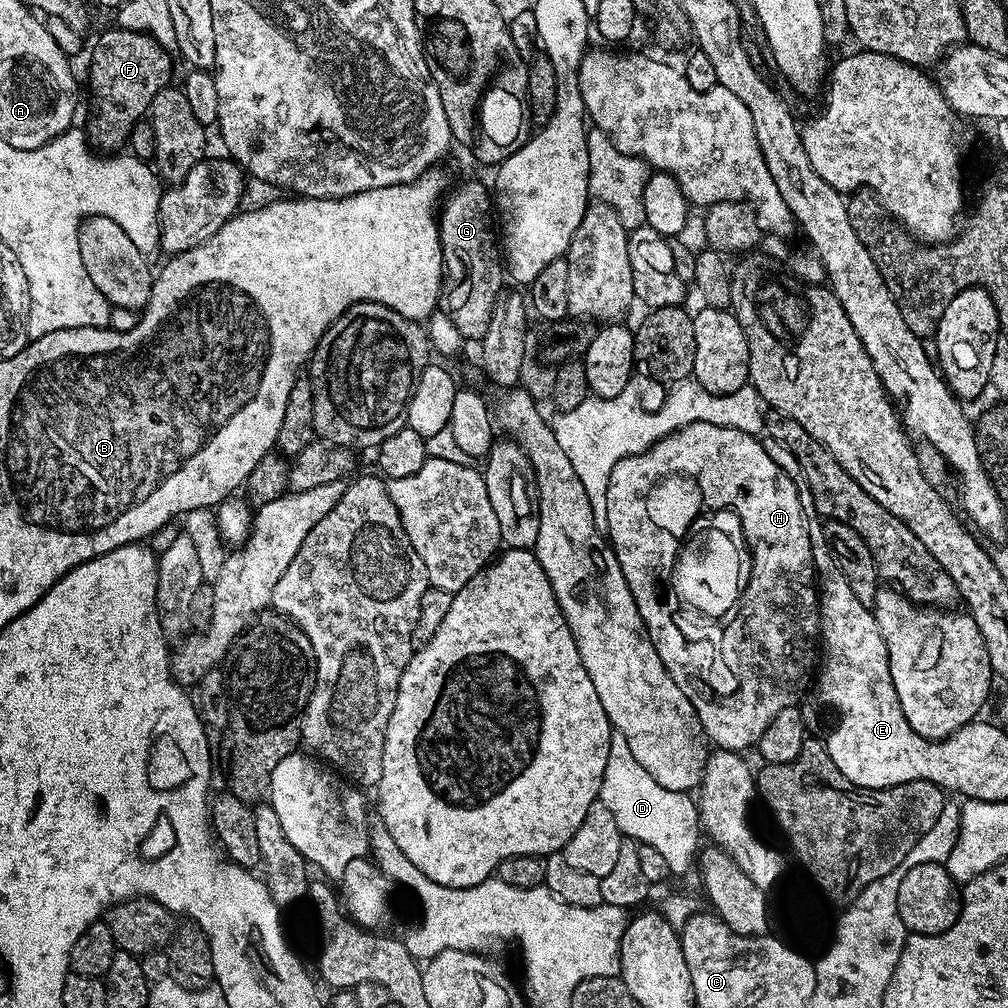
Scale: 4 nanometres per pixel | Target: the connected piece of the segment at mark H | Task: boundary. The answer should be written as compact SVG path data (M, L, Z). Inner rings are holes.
M694 422L670 433L657 444L651 444L645 452L622 458L622 462L610 470L610 482L602 504L606 539L618 558L618 566L622 566L630 594L634 594L638 614L642 614L649 632L661 632L661 636L654 639L654 650L658 650L658 658L662 658L662 666L666 666L670 678L678 682L678 690L682 690L682 694L690 700L702 722L705 737L723 751L742 752L747 744L755 745L778 710L799 705L805 699L818 664L818 645L822 640L818 577L810 546L810 528L804 525L806 506L798 498L796 483L783 472L778 462L774 462L774 458L770 458L770 454L766 454L763 443L757 437L737 428ZM715 509L736 512L752 555L751 580L742 593L742 604L748 607L748 629L744 632L744 645L740 648L739 684L734 696L742 704L737 708L730 704L731 701L723 700L717 691L717 685L722 680L712 667L718 660L718 653L702 646L702 626L691 630L676 628L671 610L660 597L660 572L671 569L677 559L677 556L668 556L668 548L664 548L664 560L660 560L660 552L656 552L656 544L664 540L660 532L687 533L692 519L699 512L704 514Z

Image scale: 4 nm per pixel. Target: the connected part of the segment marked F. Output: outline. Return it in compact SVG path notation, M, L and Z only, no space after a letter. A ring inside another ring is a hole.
M111 27L97 38L92 48L92 61L88 64L88 84L92 87L93 100L86 135L93 149L104 154L115 153L129 143L132 127L149 115L154 94L173 83L173 53L145 32Z

